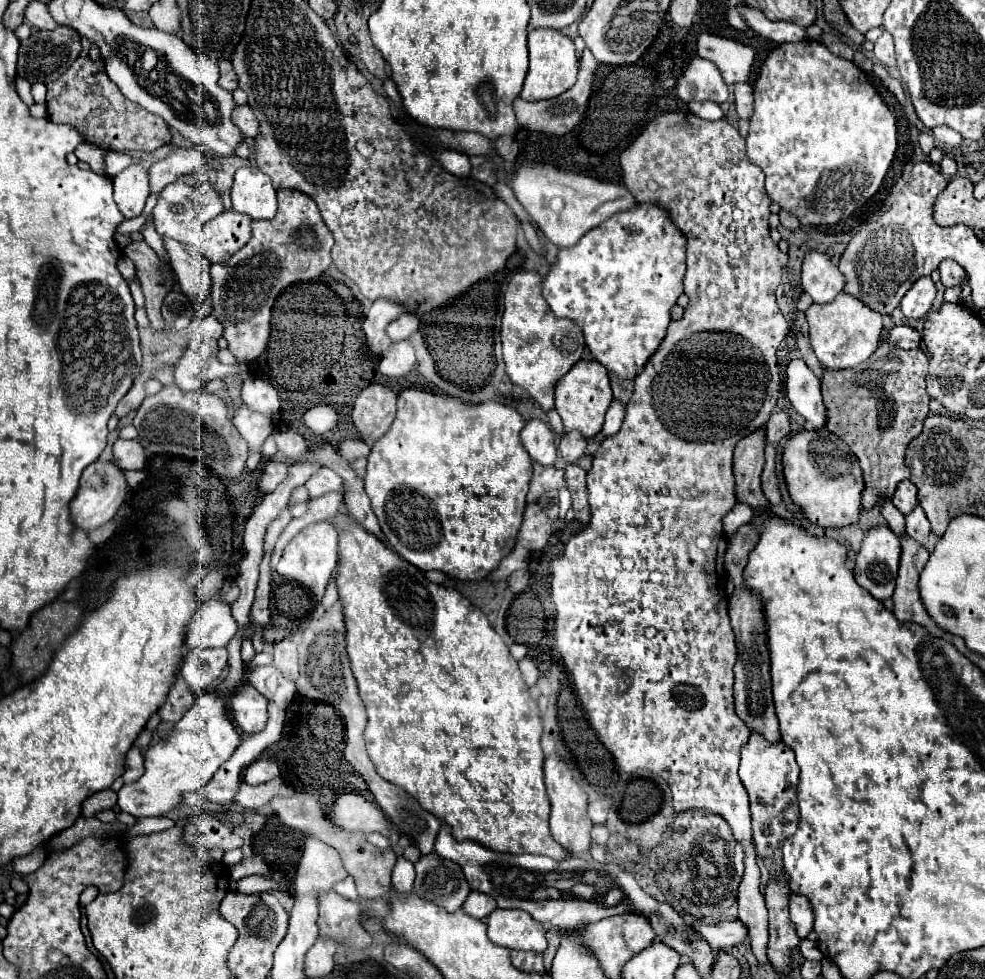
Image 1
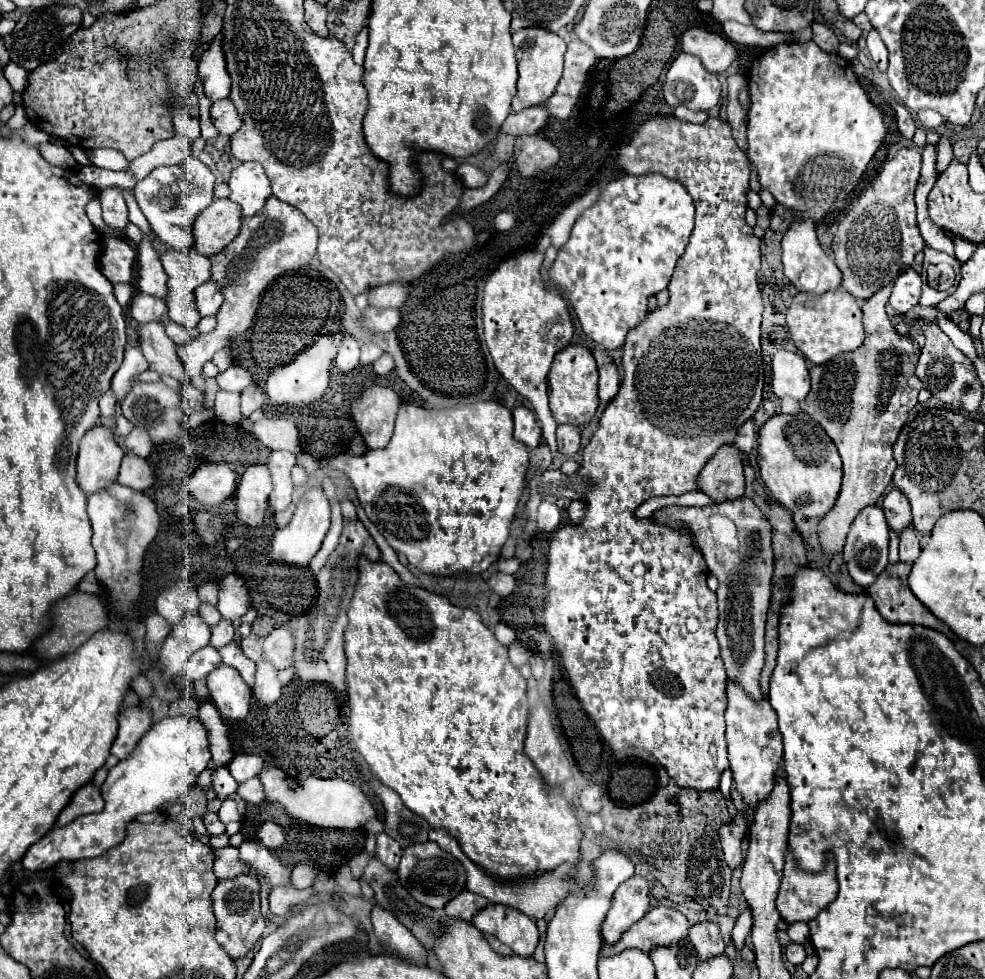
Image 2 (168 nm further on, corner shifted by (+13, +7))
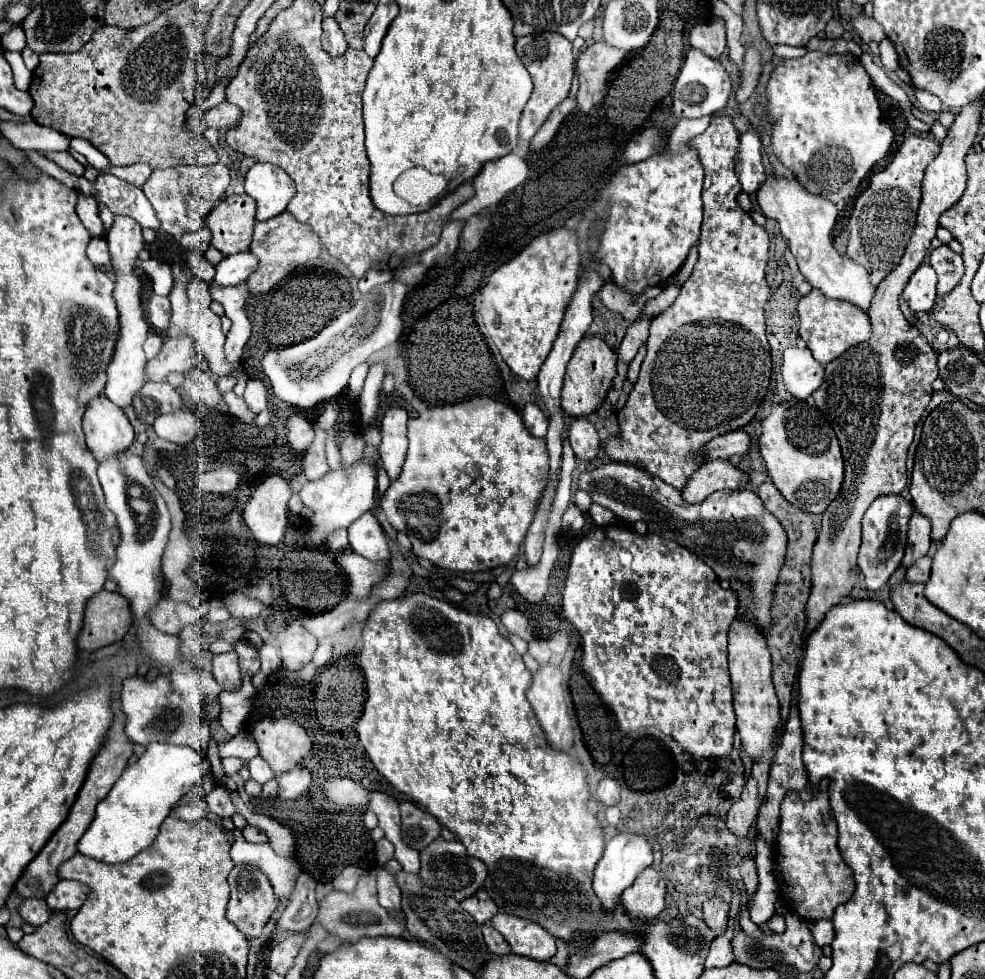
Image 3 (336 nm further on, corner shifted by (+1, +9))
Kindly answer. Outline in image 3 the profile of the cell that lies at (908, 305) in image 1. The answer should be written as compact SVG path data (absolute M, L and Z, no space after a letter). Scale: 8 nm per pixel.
M922 264L906 284L902 298L914 312L930 312L936 300L936 272L930 264Z

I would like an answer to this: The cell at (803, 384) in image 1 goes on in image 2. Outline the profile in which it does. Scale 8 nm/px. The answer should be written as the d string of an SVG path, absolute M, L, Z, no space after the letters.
M780 350L772 358L772 390L778 398L792 396L794 400L804 400L810 392L810 374L806 360L788 350Z

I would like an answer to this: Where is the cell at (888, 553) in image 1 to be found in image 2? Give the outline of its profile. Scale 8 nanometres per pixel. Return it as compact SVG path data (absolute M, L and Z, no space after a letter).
M866 506L854 518L842 556L846 560L846 566L848 566L852 580L858 586L868 588L880 576L880 572L886 568L886 564L888 564L888 542L890 542L888 532L890 532L890 528L884 520L884 512L880 506Z

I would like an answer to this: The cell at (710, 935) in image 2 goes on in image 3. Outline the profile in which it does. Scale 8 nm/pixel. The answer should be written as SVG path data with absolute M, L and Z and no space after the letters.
M710 898L704 902L704 922L712 926L714 936L720 936L728 930L728 912L730 906L722 898Z

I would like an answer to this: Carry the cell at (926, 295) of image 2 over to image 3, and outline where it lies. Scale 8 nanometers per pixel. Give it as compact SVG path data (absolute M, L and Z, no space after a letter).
M942 244L930 252L930 266L938 274L938 296L950 294L964 274L962 256L952 252L950 246Z

